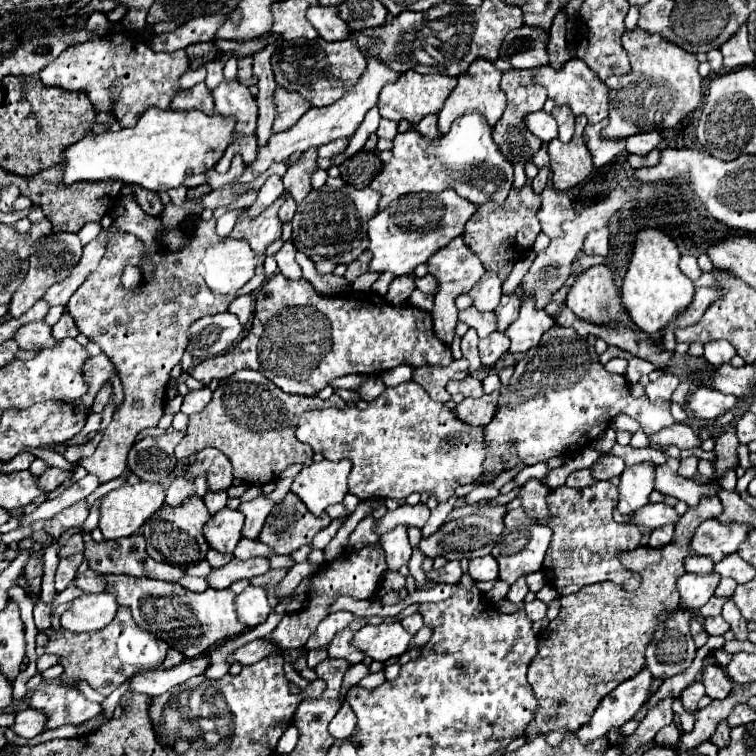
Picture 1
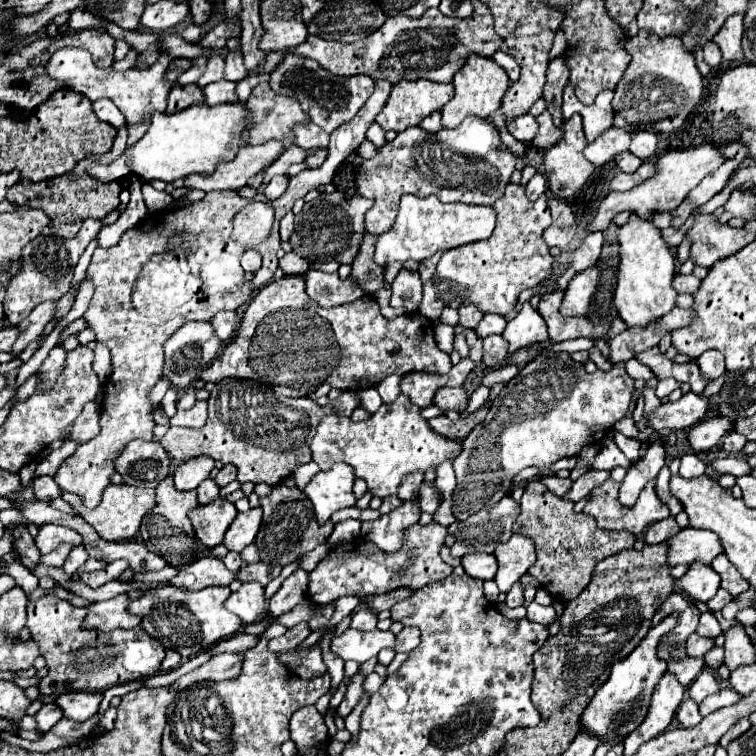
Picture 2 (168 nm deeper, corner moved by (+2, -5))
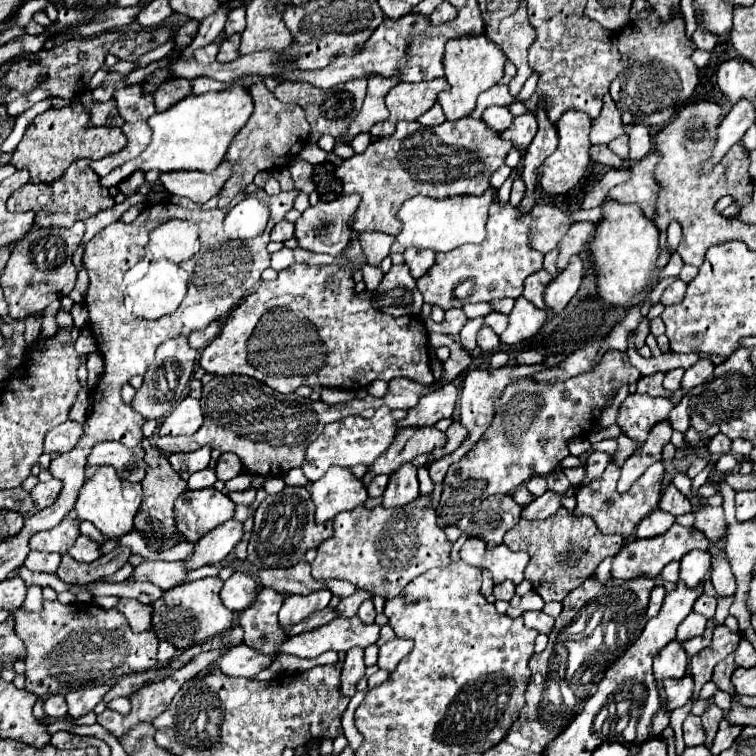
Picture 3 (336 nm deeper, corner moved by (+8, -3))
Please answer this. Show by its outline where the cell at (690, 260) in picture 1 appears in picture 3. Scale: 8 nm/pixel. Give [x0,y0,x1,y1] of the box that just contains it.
[661,279,687,305]

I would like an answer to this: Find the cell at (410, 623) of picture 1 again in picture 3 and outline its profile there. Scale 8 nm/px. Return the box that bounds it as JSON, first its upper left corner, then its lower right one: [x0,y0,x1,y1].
[377,637,413,671]

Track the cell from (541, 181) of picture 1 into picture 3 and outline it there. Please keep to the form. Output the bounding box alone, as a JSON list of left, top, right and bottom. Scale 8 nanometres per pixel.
[511,177,527,207]

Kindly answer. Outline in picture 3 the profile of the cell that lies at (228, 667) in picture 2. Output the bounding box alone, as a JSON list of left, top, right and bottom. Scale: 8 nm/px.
[209,643,271,677]

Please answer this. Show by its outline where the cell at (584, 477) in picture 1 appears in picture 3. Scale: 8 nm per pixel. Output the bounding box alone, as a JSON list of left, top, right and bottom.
[527,477,547,497]

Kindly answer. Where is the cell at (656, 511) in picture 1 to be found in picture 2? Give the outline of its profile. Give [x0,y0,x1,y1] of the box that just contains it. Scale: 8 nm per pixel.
[583,479,671,535]

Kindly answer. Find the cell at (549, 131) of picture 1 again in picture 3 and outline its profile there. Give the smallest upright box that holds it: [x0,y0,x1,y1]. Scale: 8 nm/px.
[483,107,513,131]

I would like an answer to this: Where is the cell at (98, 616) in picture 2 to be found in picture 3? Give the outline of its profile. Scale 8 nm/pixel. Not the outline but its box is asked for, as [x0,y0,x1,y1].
[115,599,151,633]

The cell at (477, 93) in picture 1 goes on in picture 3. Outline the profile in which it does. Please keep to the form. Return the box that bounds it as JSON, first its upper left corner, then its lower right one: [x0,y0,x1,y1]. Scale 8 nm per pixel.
[439,35,507,121]

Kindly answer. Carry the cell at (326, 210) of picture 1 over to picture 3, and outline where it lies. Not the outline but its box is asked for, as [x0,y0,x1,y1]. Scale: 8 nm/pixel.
[295,195,359,257]

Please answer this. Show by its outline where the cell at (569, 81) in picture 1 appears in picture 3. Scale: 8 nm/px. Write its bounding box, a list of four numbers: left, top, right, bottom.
[591,95,625,145]

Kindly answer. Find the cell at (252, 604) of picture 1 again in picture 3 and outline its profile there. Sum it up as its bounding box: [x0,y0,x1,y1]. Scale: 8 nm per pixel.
[219,573,259,613]

